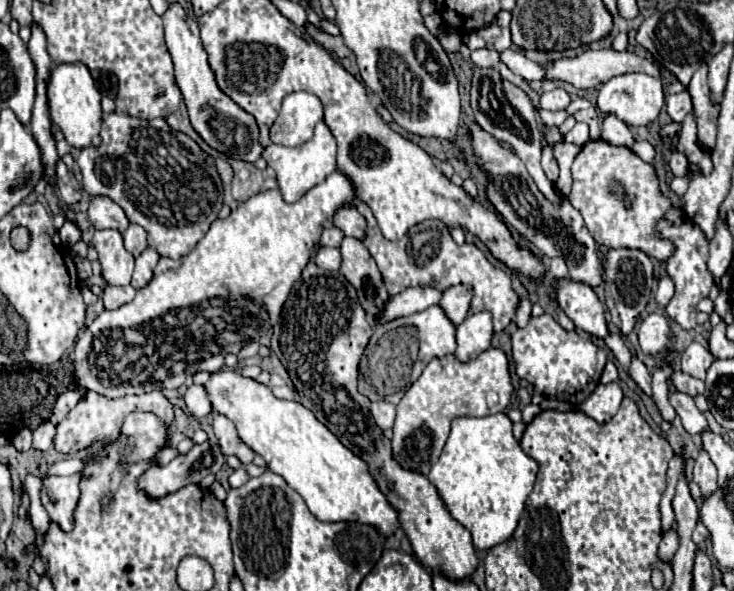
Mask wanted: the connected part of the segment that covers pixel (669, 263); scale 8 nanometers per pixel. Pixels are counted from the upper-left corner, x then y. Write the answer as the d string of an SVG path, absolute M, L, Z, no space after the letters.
M687 216L679 224L671 224L671 222L665 222L665 220L657 222L657 238L669 240L673 244L673 254L665 260L665 272L675 284L675 296L667 304L665 312L681 328L691 330L691 328L697 326L695 306L699 304L699 300L709 296L709 290L711 290L711 284L713 284L713 276L707 270L709 240L705 238L705 234L701 234L701 230L697 230L697 226L693 226L693 220L687 218Z

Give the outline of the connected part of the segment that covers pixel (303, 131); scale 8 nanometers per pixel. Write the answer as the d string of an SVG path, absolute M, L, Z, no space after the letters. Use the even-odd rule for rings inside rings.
M293 92L283 100L283 108L271 126L271 140L283 146L299 146L313 136L313 128L321 120L321 100L309 92Z

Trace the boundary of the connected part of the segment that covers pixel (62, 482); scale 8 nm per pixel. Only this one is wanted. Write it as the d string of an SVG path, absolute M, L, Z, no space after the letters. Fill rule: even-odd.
M81 474L43 478L43 506L49 512L49 518L65 532L73 530L73 510L79 502L79 482Z

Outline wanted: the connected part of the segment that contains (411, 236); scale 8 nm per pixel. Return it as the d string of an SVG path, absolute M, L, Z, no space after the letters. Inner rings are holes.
M357 202L357 210L367 220L363 244L371 252L373 260L377 262L377 268L383 276L383 282L385 282L389 294L399 294L409 286L429 284L443 292L455 284L469 284L473 288L469 314L477 314L477 312L485 312L485 310L491 312L495 334L503 332L513 322L515 310L519 306L519 298L511 288L511 276L505 270L495 268L487 260L483 250L477 248L473 242L465 242L461 246L455 244L455 240L449 234L449 228L441 220L425 220L425 222L413 226L405 234L405 238L391 242L391 240L383 238L375 216L371 214L369 206L365 206L365 202Z

